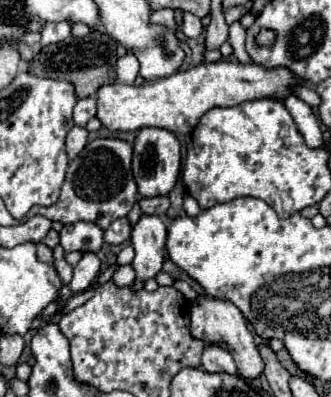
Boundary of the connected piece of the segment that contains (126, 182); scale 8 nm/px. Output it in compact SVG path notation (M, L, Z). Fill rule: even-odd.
M96 138L88 142L74 160L70 160L70 166L66 170L66 182L62 186L58 202L48 208L34 206L34 210L36 214L44 214L48 218L58 216L56 220L60 220L62 224L86 220L96 222L102 230L106 230L116 218L126 216L136 200L138 188L132 176L132 146L126 140L118 138Z

